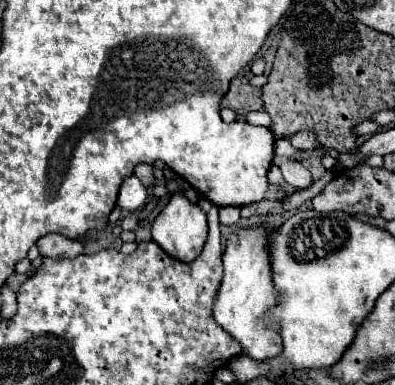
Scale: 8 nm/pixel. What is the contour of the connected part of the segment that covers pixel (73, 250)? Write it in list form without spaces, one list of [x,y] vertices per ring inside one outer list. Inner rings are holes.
[[[50,233],[44,235],[42,239],[38,239],[38,249],[42,257],[50,257],[50,259],[62,259],[62,257],[76,257],[84,253],[84,245],[80,241],[72,241],[64,235],[58,233]]]

